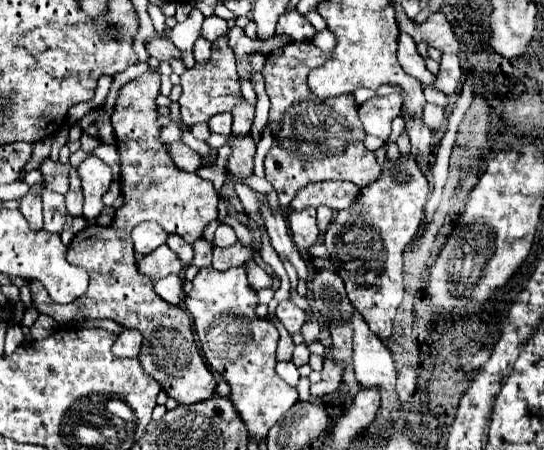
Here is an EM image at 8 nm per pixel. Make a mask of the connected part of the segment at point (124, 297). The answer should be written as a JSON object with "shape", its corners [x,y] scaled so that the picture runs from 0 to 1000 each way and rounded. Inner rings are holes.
{"shape":[[[160,502],[153,516],[145,516],[127,542],[123,578],[127,587],[149,591],[164,604],[164,644],[156,658],[149,658],[149,667],[134,667],[134,676],[105,676],[90,667],[83,640],[64,640],[64,627],[57,627],[64,684],[108,720],[127,720],[145,707],[200,707],[230,729],[252,729],[263,742],[263,769],[256,787],[263,822],[274,836],[285,836],[285,844],[296,849],[300,867],[314,884],[322,884],[329,898],[358,898],[388,884],[395,876],[399,844],[358,769],[347,698],[285,653],[281,622],[263,613],[252,596],[241,533],[230,533],[237,533],[233,516],[208,529],[200,524],[200,507],[189,502]],[[200,542],[211,542],[211,551],[200,556]]]}

